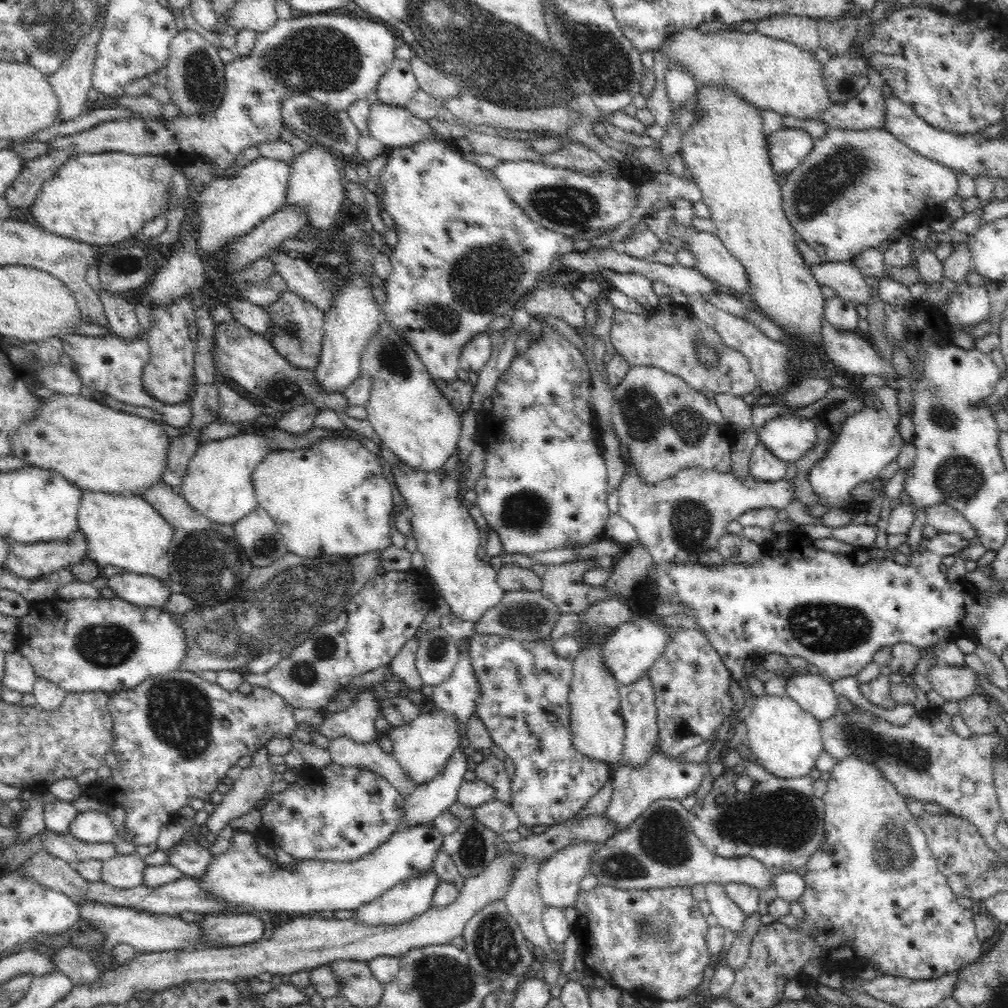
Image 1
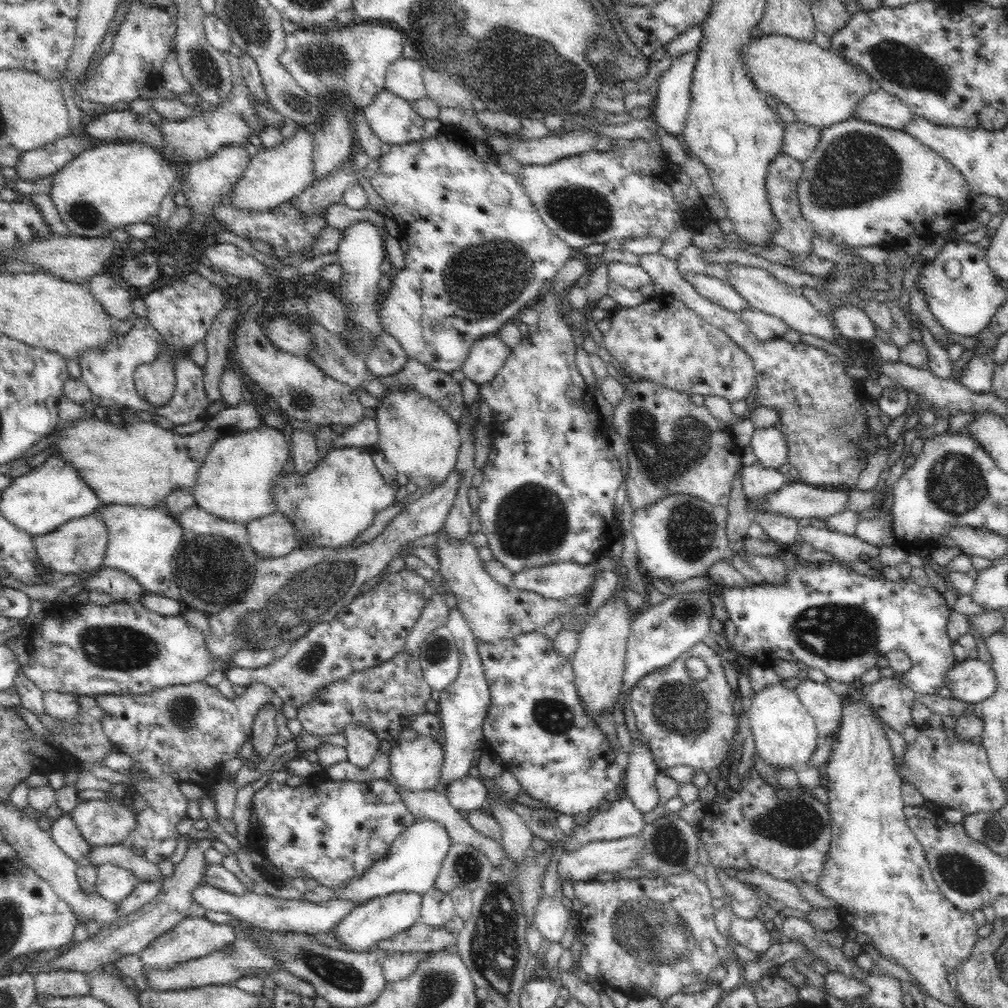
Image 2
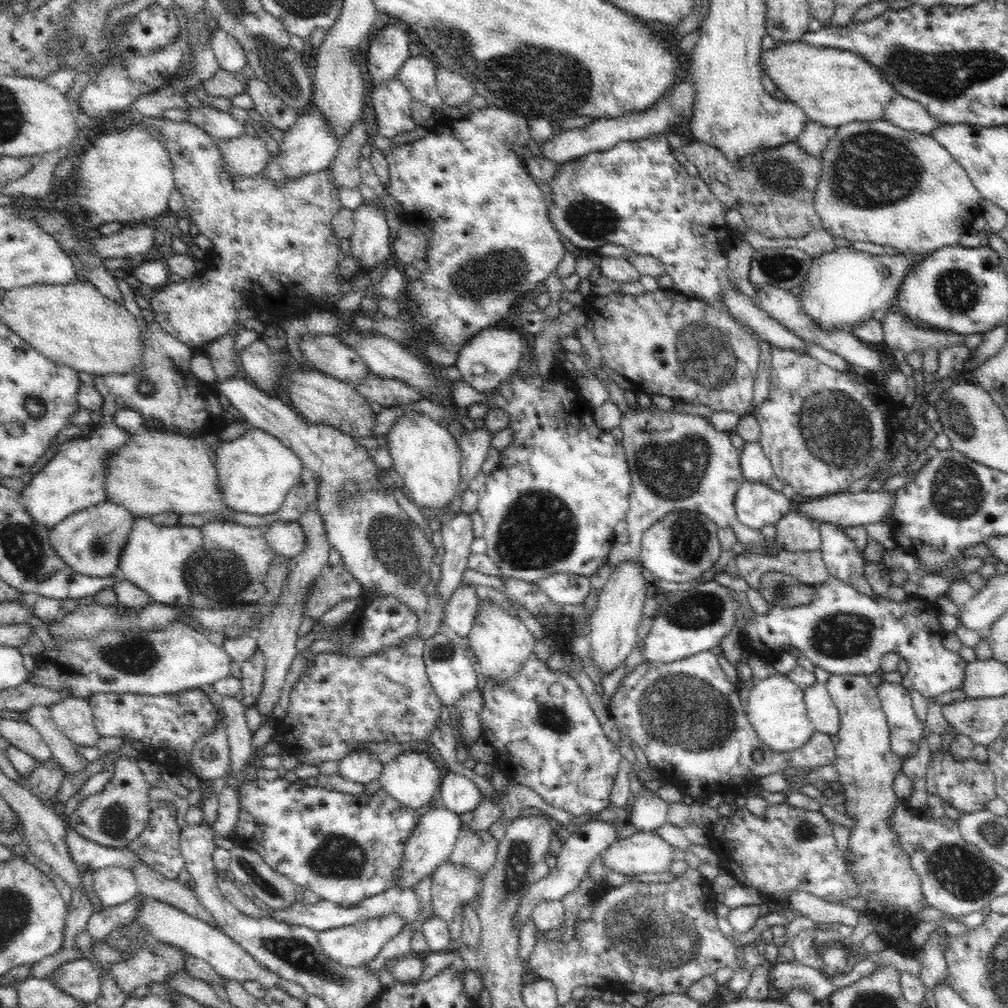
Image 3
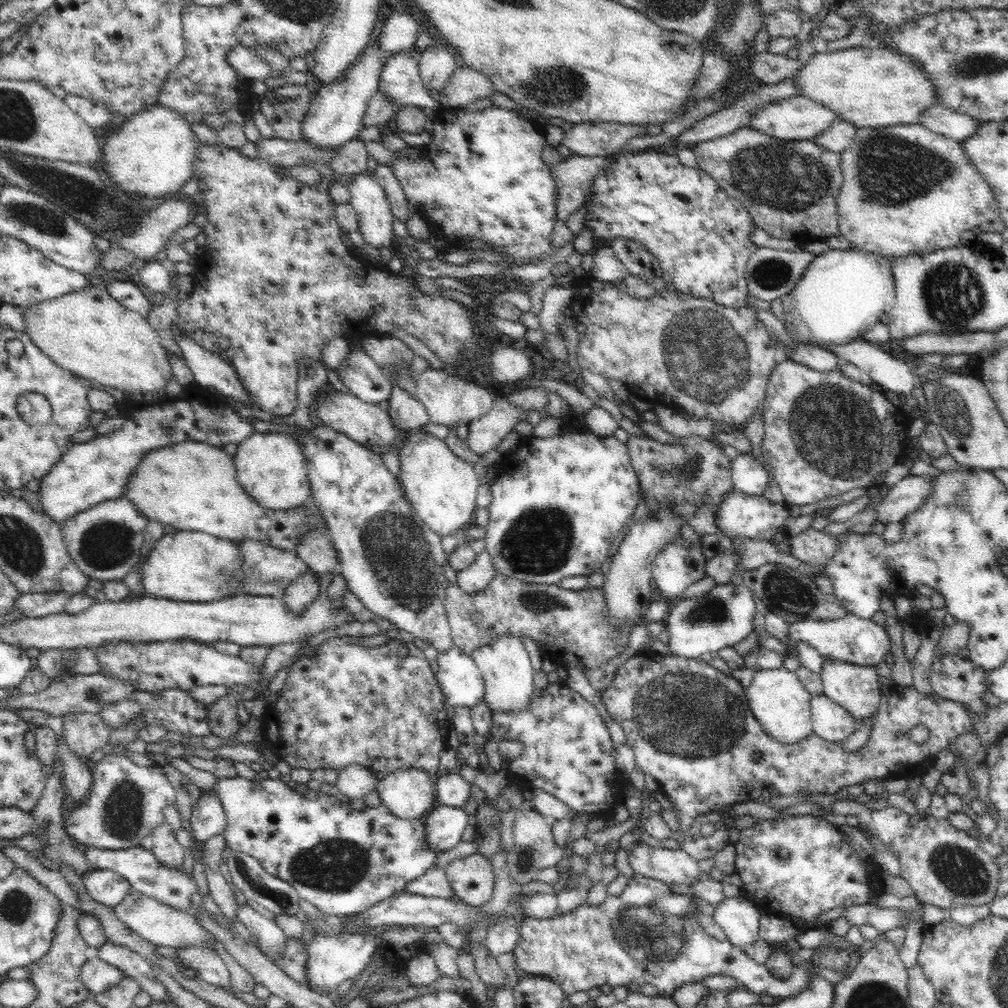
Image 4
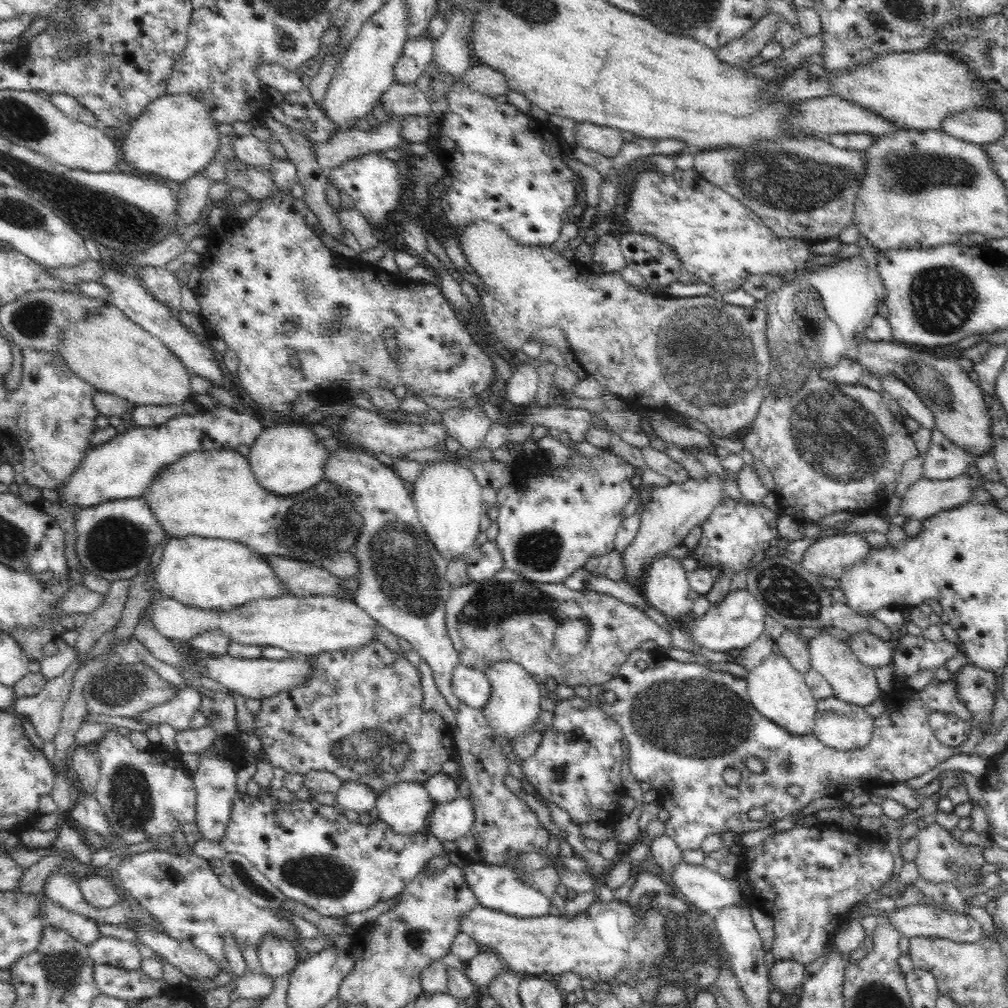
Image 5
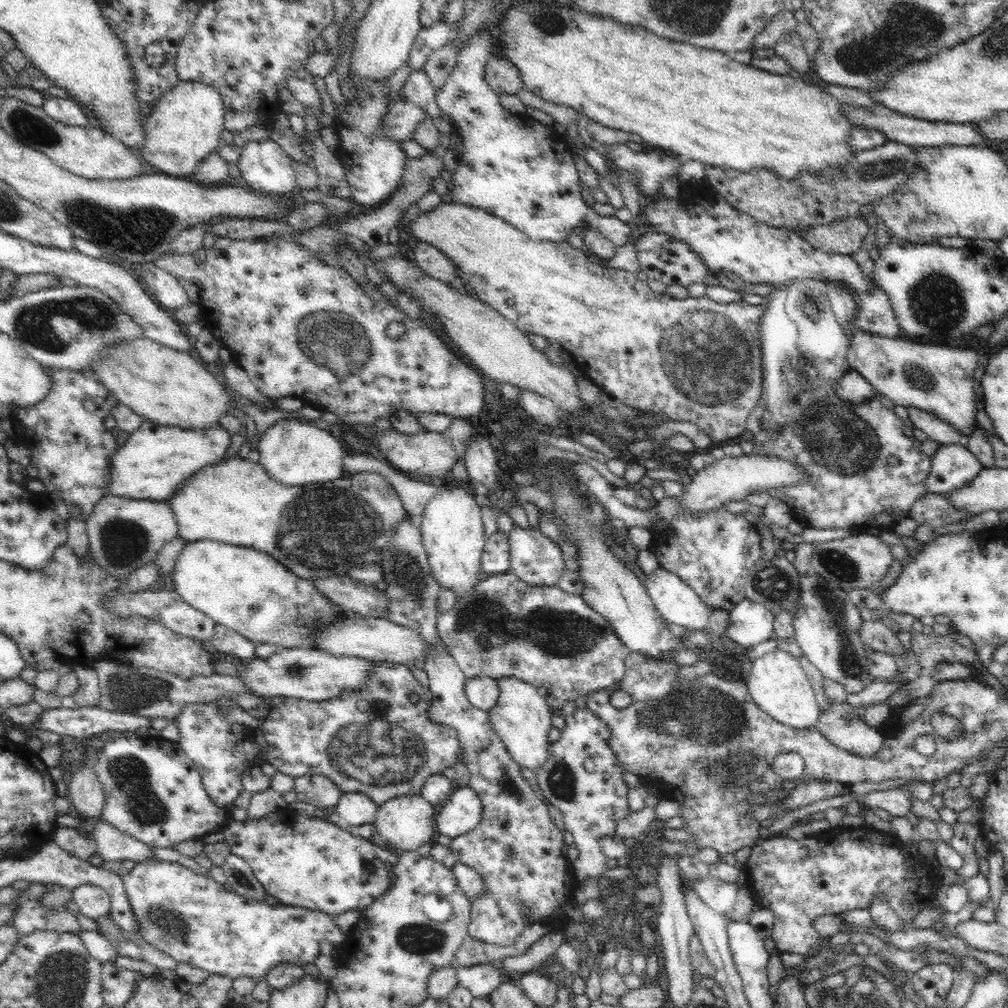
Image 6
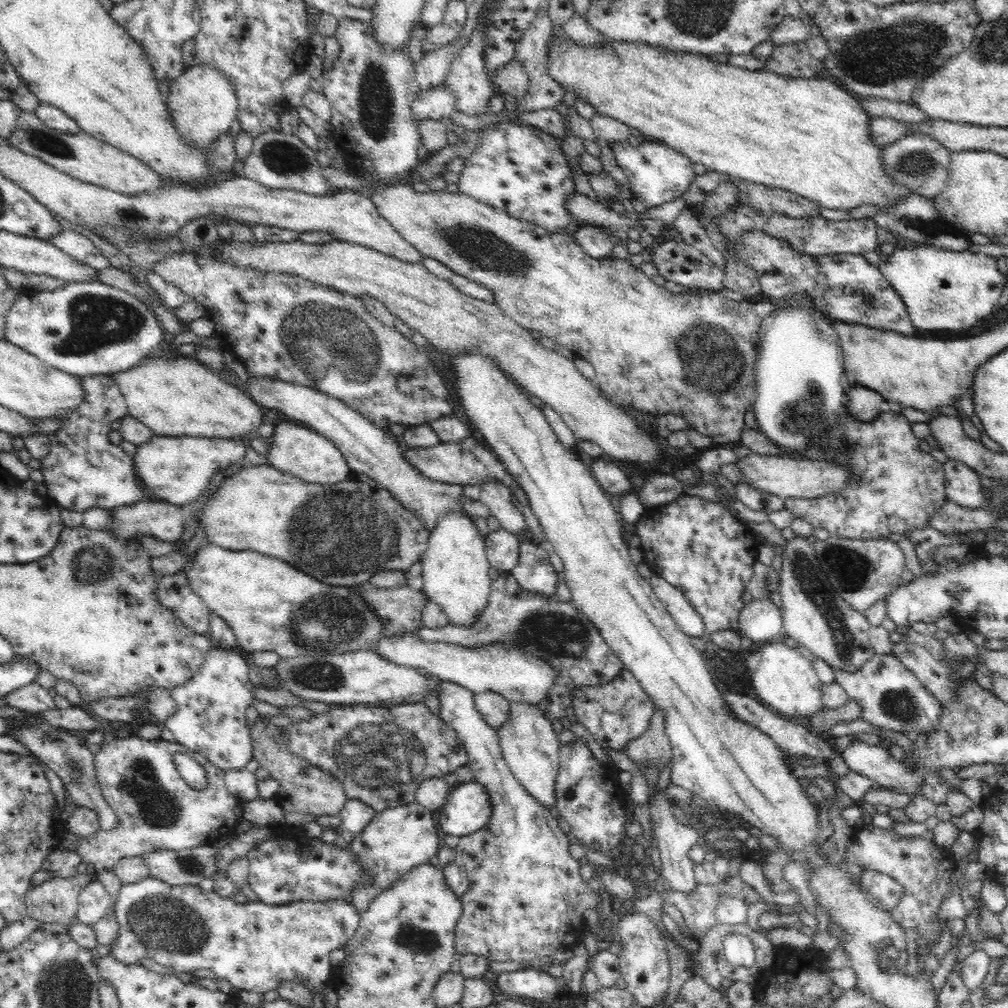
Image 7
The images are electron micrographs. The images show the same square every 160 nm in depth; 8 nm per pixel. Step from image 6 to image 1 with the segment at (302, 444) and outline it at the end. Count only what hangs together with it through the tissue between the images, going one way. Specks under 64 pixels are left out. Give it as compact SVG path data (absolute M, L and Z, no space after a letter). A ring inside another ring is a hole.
M238 433L222 440L208 441L200 445L190 459L181 495L194 510L212 522L233 525L259 506L252 473L261 460L276 451L260 433Z

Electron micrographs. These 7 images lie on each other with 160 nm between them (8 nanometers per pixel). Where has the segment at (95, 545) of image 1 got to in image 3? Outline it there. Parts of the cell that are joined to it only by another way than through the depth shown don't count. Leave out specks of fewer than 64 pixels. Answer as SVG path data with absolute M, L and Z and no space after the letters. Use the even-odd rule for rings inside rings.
M136 517L127 543L119 556L119 576L135 584L147 592L152 601L172 606L191 604L192 593L189 582L185 577L185 566L191 562L192 554L203 546L203 532L194 526L172 525L169 527L156 526L149 517Z

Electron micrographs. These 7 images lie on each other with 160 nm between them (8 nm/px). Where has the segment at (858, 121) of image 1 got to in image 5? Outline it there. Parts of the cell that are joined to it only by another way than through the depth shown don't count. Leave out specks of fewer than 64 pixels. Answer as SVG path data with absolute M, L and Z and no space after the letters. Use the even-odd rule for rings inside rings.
M990 108L963 110L943 120L941 130L972 144L987 145L1004 136L1007 115Z

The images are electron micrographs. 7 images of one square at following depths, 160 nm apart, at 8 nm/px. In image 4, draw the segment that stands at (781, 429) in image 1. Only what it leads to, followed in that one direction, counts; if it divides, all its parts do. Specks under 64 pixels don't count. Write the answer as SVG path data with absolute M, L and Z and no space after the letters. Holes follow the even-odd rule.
M740 453L731 463L734 489L748 496L760 496L772 484L768 466L752 453Z

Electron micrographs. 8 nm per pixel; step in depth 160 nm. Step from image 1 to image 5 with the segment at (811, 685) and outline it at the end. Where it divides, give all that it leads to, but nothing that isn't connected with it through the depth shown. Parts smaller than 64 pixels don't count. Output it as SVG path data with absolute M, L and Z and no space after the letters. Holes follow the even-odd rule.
M832 697L818 700L813 736L822 744L839 751L847 751L867 746L874 732L874 718L866 713L864 707L849 704Z

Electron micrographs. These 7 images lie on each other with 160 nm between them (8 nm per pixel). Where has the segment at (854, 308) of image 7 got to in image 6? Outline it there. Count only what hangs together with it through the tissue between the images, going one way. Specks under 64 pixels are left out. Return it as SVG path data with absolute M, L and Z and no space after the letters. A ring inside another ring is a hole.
M714 194L712 201L688 206L660 195L646 204L644 212L640 213L640 222L651 224L655 232L665 233L686 242L714 275L720 270L727 270L746 282L771 284L778 289L784 288L793 280L802 279L844 283L844 287L848 287L848 291L857 300L853 326L880 336L902 336L890 296L877 285L873 275L863 272L850 255L827 254L816 250L792 230L775 228L734 209L720 194Z

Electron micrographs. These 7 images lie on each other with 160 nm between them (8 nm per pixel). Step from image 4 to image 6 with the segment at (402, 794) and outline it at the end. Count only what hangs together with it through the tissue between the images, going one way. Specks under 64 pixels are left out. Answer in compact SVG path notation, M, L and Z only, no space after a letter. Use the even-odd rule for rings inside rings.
M400 796L388 800L377 808L376 816L371 823L363 824L352 830L357 837L372 841L372 844L388 849L390 853L399 856L406 851L416 851L417 848L432 842L435 832L434 807L422 796Z

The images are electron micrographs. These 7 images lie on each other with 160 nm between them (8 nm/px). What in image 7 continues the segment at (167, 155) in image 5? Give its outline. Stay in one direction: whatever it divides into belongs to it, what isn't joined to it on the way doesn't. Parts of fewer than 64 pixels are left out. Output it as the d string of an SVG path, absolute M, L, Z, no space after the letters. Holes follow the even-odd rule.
M207 64L187 66L178 78L170 82L169 92L164 98L176 130L187 143L208 147L218 135L228 132L238 112L238 97L227 76Z

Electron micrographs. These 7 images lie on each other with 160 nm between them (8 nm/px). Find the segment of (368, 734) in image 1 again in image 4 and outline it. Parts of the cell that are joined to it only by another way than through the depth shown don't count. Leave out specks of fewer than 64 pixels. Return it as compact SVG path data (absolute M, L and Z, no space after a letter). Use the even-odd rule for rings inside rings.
M352 765L343 771L338 771L338 790L348 800L362 799L376 791L378 780L368 773L368 769Z

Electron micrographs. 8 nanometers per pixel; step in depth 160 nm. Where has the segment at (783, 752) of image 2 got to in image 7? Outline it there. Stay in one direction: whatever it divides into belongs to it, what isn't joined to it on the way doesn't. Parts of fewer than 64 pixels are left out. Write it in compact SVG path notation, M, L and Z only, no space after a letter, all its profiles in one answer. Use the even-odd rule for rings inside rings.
M769 643L759 649L762 660L752 674L752 686L760 701L782 717L790 720L803 721L823 708L823 683L815 672L814 662L804 657L798 649L787 643Z

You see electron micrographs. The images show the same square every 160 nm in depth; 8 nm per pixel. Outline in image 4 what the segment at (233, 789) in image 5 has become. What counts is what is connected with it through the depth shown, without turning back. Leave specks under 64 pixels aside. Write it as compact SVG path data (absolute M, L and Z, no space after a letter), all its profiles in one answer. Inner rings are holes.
M218 790L201 791L198 802L191 806L191 838L206 842L213 836L223 834L227 825L224 805L218 797Z

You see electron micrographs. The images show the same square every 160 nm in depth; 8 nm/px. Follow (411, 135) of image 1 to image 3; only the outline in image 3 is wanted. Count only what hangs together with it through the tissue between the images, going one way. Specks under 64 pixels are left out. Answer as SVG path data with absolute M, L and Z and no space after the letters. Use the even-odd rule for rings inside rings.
M397 75L374 85L369 100L376 113L378 134L394 138L402 132L414 130L418 124L409 114L413 99Z

